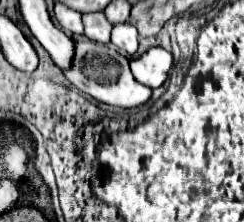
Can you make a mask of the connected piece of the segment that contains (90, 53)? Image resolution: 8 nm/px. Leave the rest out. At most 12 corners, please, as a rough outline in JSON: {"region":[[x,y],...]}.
{"region":[[76,42],[66,80],[118,108],[138,108],[152,90],[108,44]]}

